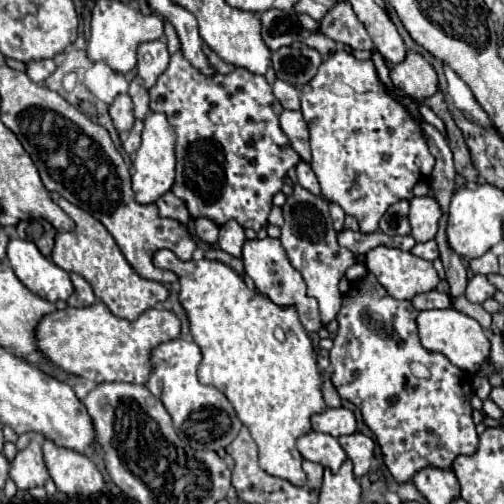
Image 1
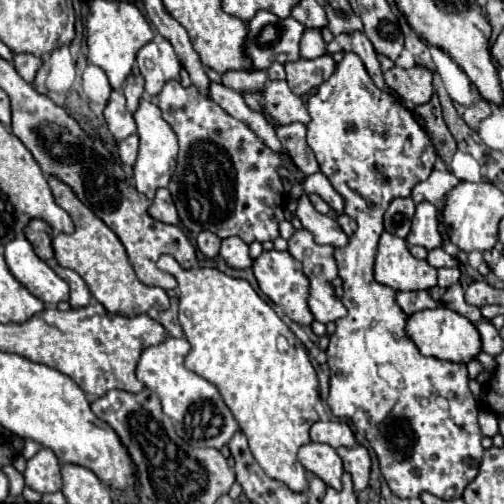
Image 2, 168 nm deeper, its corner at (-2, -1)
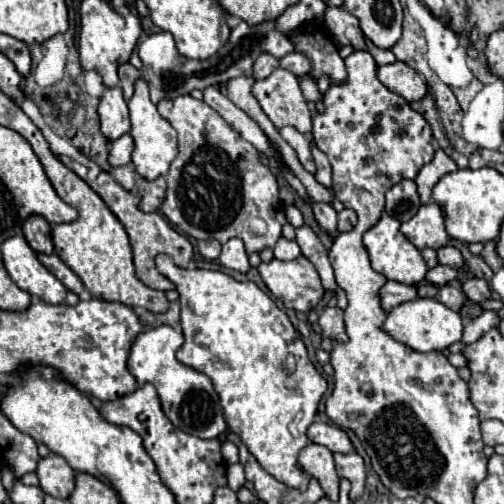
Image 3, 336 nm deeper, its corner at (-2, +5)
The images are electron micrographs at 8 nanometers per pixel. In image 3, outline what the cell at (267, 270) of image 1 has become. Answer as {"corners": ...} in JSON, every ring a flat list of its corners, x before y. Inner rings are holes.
{"corners":[[304,256,290,262,262,262,258,266,258,272,268,290,278,300,282,300,286,308,292,308,296,312,310,312,324,296,320,276]]}

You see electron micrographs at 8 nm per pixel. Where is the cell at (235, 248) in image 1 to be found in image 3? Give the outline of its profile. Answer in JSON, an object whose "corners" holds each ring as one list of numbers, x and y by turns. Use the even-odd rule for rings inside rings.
{"corners":[[232,238,228,240,224,246,222,246,222,254,220,254,220,264,228,270,238,270,242,274,246,274,250,270,250,264,248,264,248,254,244,250,244,244,238,240,238,238]]}

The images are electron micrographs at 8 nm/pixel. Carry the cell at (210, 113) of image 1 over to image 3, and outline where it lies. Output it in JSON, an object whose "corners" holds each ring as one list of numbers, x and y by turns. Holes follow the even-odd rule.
{"corners":[[192,96,162,100,158,112,178,132,180,148,166,174,168,190,160,212,182,234,196,240,214,238,224,244,230,238,240,238,248,254,272,248,282,236,286,216,278,198,278,182,268,166,262,164,262,154,242,140,204,100],[254,220,266,224,266,230,252,228]]}

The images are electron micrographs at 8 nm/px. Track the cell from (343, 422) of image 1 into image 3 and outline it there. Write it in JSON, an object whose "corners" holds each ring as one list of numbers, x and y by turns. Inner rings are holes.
{"corners":[[314,422,308,428,308,440,314,444,326,446,330,452,340,452,340,454,350,454,354,452,354,446,350,444,350,438,346,436,344,430,340,430,334,424,326,422]]}

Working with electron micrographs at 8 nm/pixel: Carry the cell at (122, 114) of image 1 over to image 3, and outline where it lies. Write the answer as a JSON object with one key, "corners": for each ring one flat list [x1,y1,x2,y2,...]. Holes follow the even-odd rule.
{"corners":[[114,86,104,90,98,104,98,116,100,116,100,130,110,142,130,132,128,106,126,100,122,98,122,88]]}

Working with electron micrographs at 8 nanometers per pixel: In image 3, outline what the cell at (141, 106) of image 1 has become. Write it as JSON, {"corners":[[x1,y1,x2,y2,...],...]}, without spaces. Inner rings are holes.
{"corners":[[126,62,118,68,118,76,120,76,120,88,124,90,124,98,128,102,132,98,132,92,134,92,134,82,140,78,140,74,132,64]]}

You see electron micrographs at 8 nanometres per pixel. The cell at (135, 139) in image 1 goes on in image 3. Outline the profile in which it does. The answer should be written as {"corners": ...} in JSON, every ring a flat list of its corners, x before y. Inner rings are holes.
{"corners":[[124,134,122,138,114,140,110,144,110,154,108,154,108,162,110,166,126,166,130,164,130,156,132,156,132,150,134,150,134,140,130,134]]}

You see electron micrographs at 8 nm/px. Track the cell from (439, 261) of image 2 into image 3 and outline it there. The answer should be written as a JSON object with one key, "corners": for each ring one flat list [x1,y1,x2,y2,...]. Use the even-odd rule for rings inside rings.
{"corners":[[444,246,444,248,440,248,440,250,438,250,438,260,440,260,440,264,450,266,450,268,456,268,456,270,464,266,464,258,462,258,460,250,454,248,454,246]]}

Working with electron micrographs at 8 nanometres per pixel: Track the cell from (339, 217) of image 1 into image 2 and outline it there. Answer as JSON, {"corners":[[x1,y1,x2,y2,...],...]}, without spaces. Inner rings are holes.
{"corners":[[316,172,312,176,306,176,302,180,302,184,294,184,292,190,294,188,296,188,296,194,294,196,302,196,304,192,316,192,336,212,336,216,340,216,344,212,344,198,332,188,332,184,320,172]]}

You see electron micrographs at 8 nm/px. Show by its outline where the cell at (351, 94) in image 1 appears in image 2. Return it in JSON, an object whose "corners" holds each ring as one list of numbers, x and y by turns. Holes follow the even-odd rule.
{"corners":[[346,52,336,64,336,72,320,84,316,94,308,98,310,124,308,146,314,150,320,164,320,172,330,180,334,190,344,198,344,212,358,222,356,232,350,236,346,248,336,250,338,276,344,280,342,304,348,314,336,320,336,332,330,338,328,366,330,366,330,394,328,406,334,416,348,418,356,428,362,428,374,452,378,454,382,476,390,490,400,498,412,498,422,492,430,492,440,498,462,496,466,484,476,478,482,460,482,434,478,426,478,408,468,388,468,372,464,364,450,364,438,358,426,358,418,352,416,344,406,336,408,316,394,304,394,290,374,280,374,256,380,240,382,216,394,198,408,198,412,188,426,180,434,170,436,152,426,132,414,120,414,114,398,104,388,92,374,86,362,60,354,52],[392,364,404,380,402,388,390,388,386,380,378,376,378,366],[432,390,438,390,446,400,448,408,440,408,432,398]]}

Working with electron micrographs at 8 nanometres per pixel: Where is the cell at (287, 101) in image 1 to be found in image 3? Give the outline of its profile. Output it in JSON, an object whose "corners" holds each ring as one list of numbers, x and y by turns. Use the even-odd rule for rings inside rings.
{"corners":[[276,68,268,78,254,82,252,96,278,130,286,126,292,126,302,134,312,130,312,112,302,96,298,78,292,72]]}

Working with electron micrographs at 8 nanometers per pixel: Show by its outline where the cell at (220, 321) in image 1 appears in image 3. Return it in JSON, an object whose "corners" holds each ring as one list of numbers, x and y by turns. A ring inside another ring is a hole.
{"corners":[[166,254,156,258,156,266,158,272,166,276,180,294,184,344,176,352,176,358,212,380,224,410,228,430,242,438,260,466,278,482,290,488,306,490,310,476,298,466,298,452,308,444,306,430,314,422,320,398,328,390,328,384,308,360,306,346,286,312,282,312,254,282,236,282,232,276,214,270,184,270,178,268]]}

